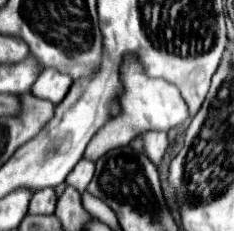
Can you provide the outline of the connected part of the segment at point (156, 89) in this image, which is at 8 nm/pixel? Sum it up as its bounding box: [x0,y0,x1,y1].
[84,57,188,159]

